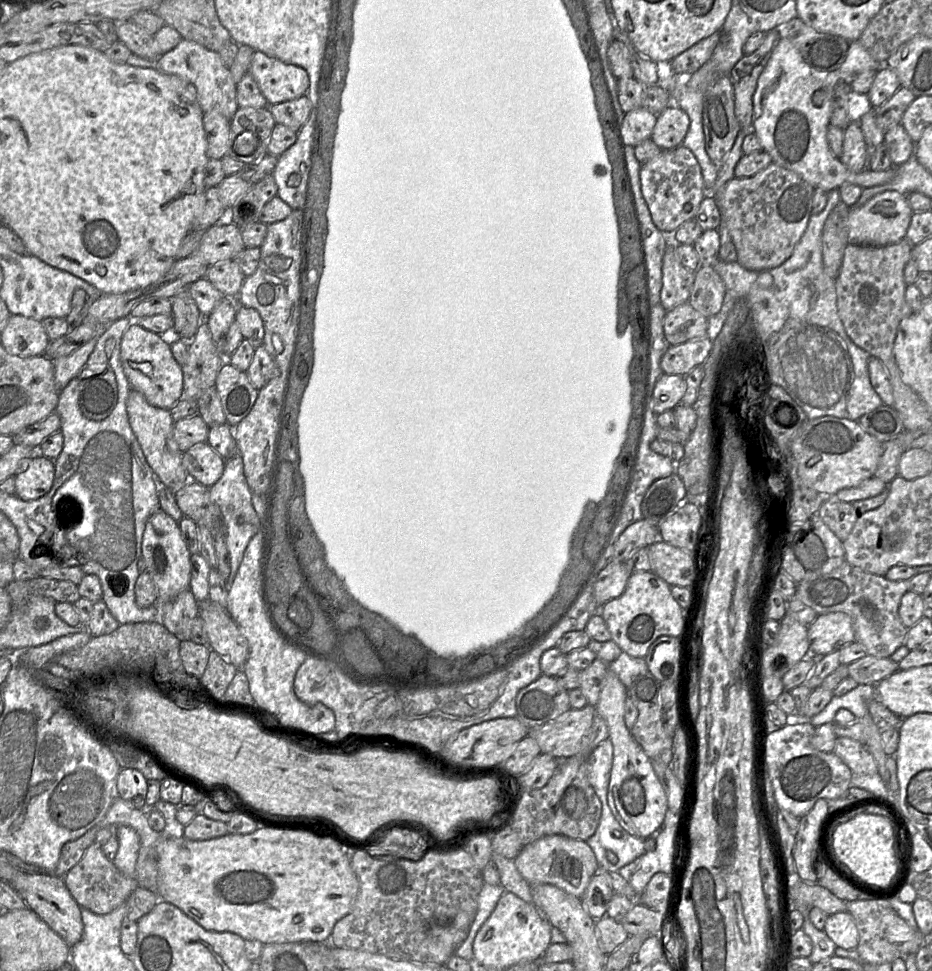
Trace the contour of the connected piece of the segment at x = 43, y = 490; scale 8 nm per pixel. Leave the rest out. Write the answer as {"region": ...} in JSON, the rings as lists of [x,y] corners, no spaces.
{"region":[[[36,451],[25,469],[14,476],[15,495],[23,501],[41,498],[51,489],[54,475],[53,460]]]}

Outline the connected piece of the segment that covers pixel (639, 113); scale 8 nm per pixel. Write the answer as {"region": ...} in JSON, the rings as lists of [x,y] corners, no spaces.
{"region":[[[645,107],[625,113],[621,134],[626,145],[637,146],[651,135],[657,122],[657,115]]]}

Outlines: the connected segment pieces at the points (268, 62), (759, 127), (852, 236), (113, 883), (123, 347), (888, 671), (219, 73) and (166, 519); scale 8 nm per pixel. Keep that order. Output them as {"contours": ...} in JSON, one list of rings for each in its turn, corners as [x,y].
{"contours":[[[[255,51],[248,73],[254,78],[269,105],[294,100],[306,95],[309,88],[307,72],[284,63],[263,52]]],[[[781,37],[758,79],[753,96],[753,126],[762,150],[767,152],[777,165],[795,172],[812,187],[821,188],[826,192],[839,189],[844,184],[856,184],[862,188],[868,188],[890,182],[895,176],[894,167],[884,171],[864,169],[861,172],[853,172],[838,157],[834,156],[827,141],[827,129],[830,125],[833,97],[827,111],[827,96],[825,94],[833,93],[836,82],[845,81],[851,85],[852,80],[857,75],[867,70],[878,70],[881,65],[885,64],[878,63],[856,40],[850,42],[847,57],[838,69],[831,72],[818,71],[805,62],[788,38]]],[[[888,190],[875,195],[862,206],[850,208],[848,216],[849,243],[885,246],[895,244],[906,238],[906,232],[913,214],[907,195]]],[[[95,840],[79,862],[66,873],[63,880],[81,908],[99,915],[108,914],[124,904],[139,886],[135,876],[125,876],[118,870],[114,862],[104,855],[101,844],[95,843]]],[[[132,321],[120,340],[120,360],[130,387],[140,392],[152,406],[169,410],[183,397],[183,370],[171,353],[168,336],[151,332]]],[[[866,655],[848,665],[848,676],[858,684],[877,685],[899,670],[899,664],[890,658]]],[[[182,39],[175,48],[158,57],[155,67],[166,74],[177,76],[191,83],[196,89],[197,99],[203,113],[217,110],[231,120],[239,108],[236,84],[218,52],[210,51],[196,42]]],[[[160,508],[146,522],[141,552],[146,570],[156,584],[156,604],[166,604],[179,593],[190,589],[191,553],[182,538],[178,523]]]]}

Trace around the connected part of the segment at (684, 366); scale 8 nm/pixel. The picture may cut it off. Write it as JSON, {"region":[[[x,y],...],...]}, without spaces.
{"region":[[[709,337],[670,345],[661,359],[663,373],[686,376],[695,367],[703,366],[712,347],[713,340]]]}

